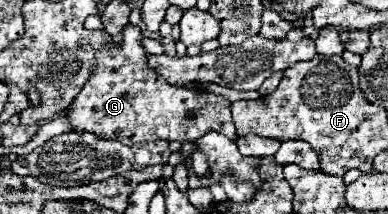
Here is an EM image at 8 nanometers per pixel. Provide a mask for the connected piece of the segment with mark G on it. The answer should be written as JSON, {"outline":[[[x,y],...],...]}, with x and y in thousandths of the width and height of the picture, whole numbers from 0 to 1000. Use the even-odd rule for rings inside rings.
{"outline":[[[327,117],[317,136],[312,220],[281,201],[250,248],[245,332],[168,528],[183,612],[229,612],[260,650],[296,650],[332,687],[343,668],[405,650],[503,668],[503,650],[518,650],[534,612],[575,621],[606,659],[611,612],[595,565],[590,463],[523,416],[436,397],[415,350],[384,322],[363,182],[363,136],[348,117]]]}

